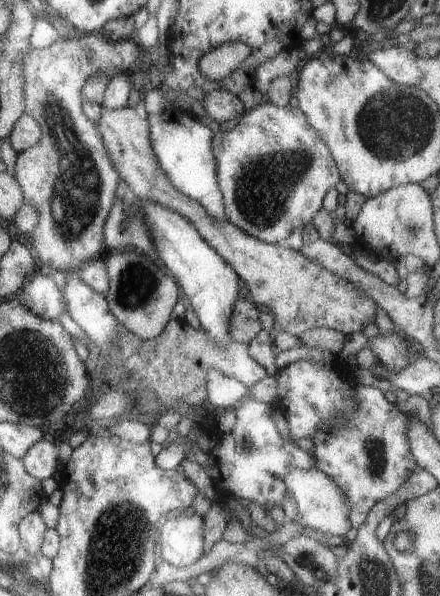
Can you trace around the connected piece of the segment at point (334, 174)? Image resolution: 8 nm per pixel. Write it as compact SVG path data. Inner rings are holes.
M263 100L239 117L230 131L218 130L211 139L216 160L216 183L221 193L227 221L254 239L280 244L294 230L310 223L321 208L324 194L339 181L339 171L326 144L312 129L296 105L275 106Z

